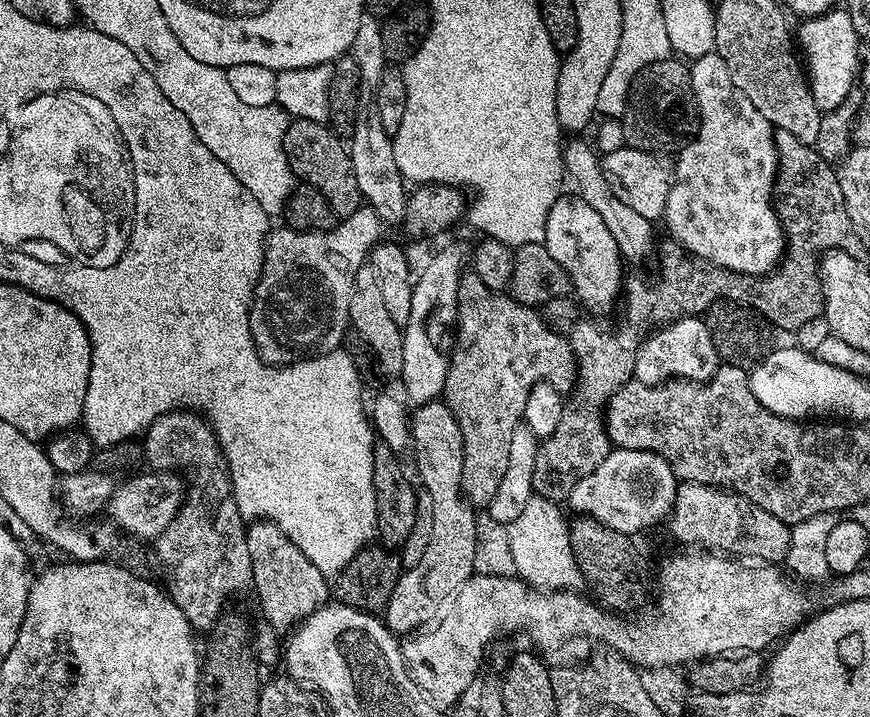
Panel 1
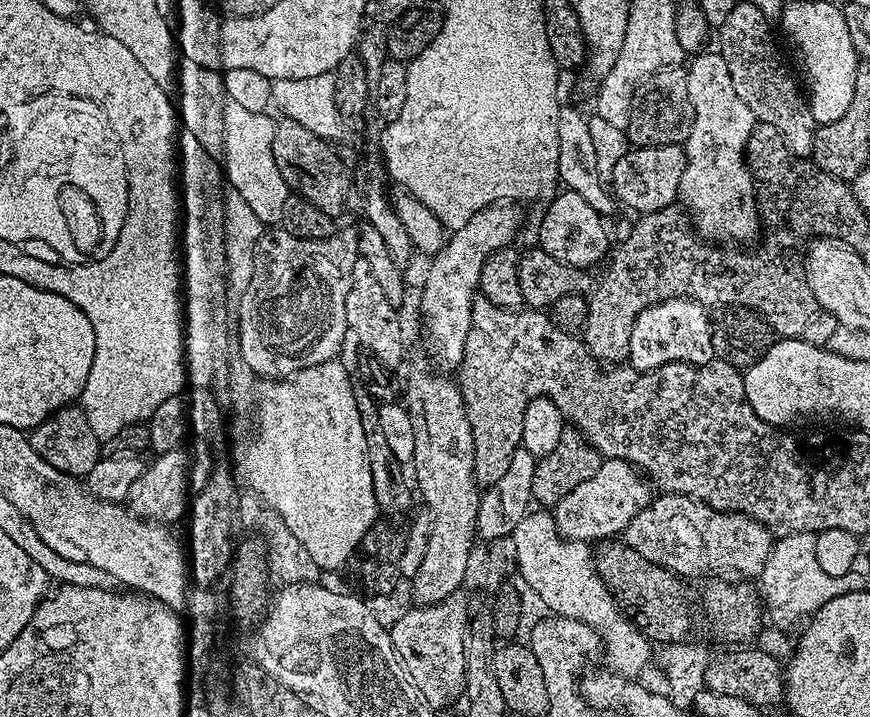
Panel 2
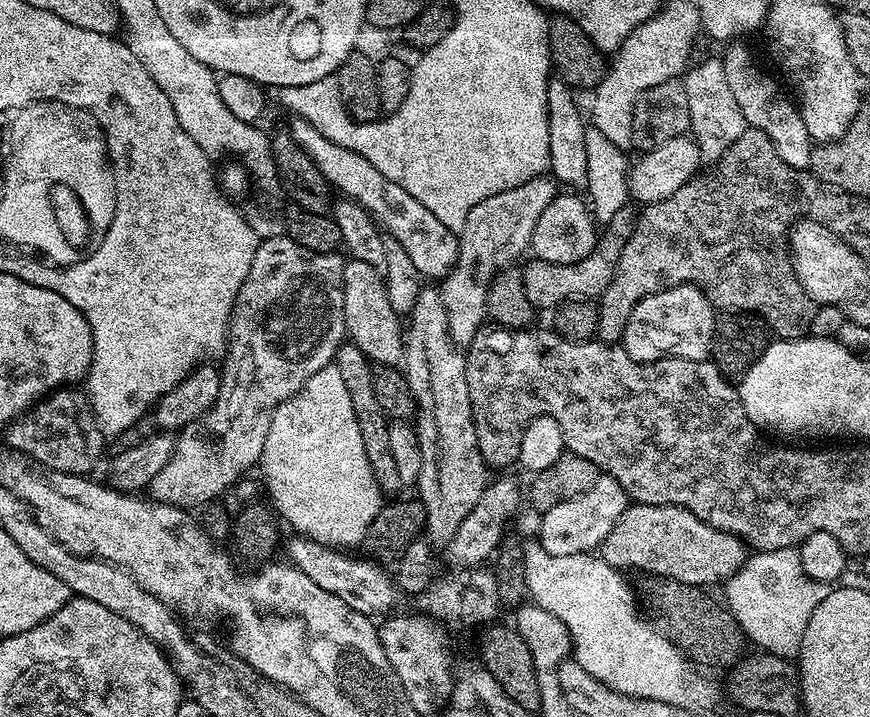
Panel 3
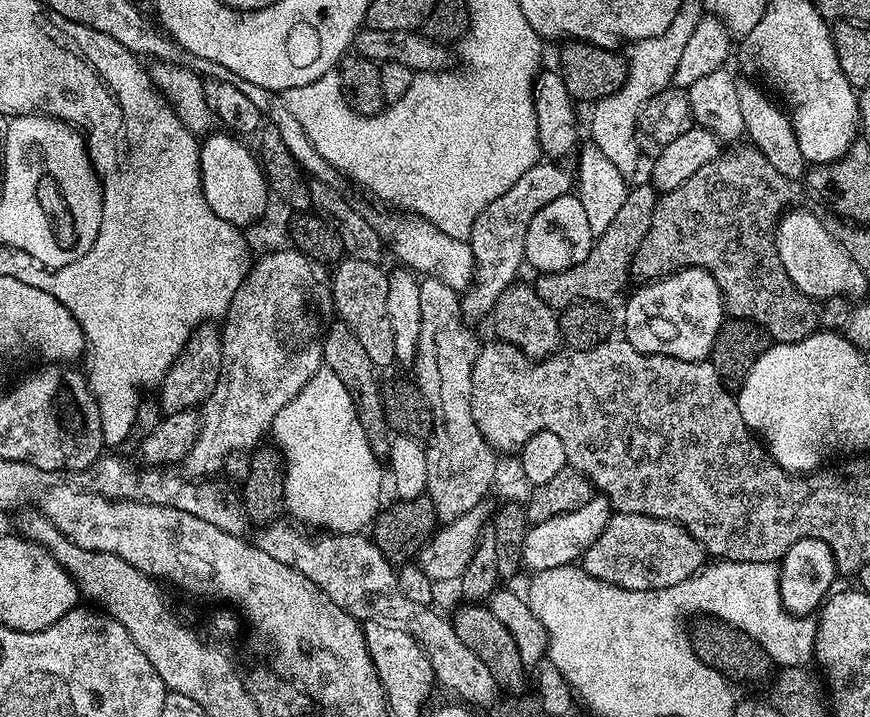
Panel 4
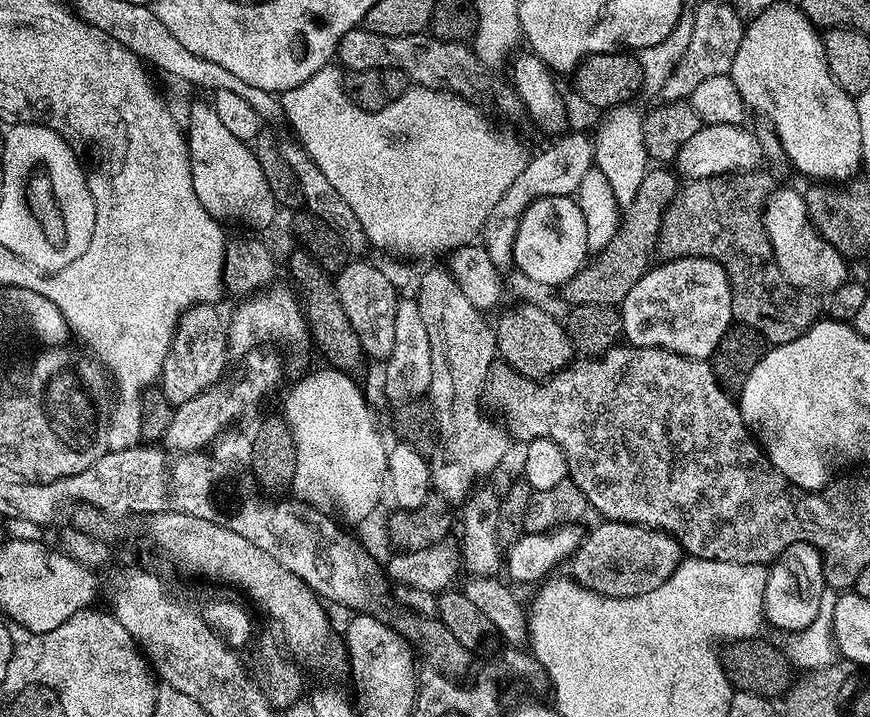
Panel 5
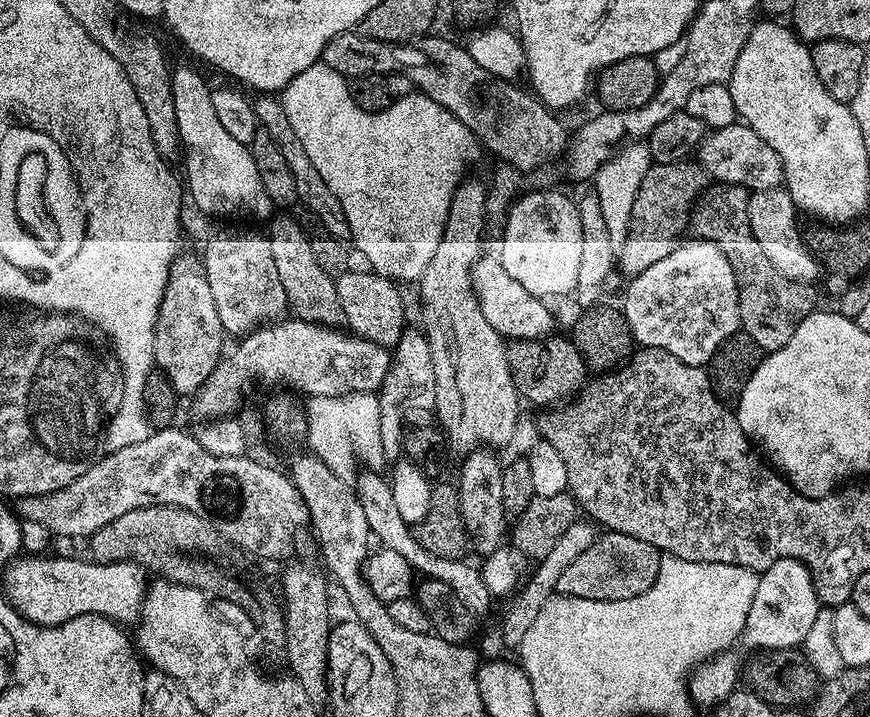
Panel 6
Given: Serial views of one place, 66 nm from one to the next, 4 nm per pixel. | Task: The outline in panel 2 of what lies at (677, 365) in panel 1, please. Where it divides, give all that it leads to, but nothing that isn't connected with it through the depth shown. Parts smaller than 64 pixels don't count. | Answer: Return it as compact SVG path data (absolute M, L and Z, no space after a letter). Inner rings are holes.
M688 297L674 298L650 306L638 314L630 330L627 363L639 372L653 372L663 364L710 364L712 351L712 321L705 305Z

